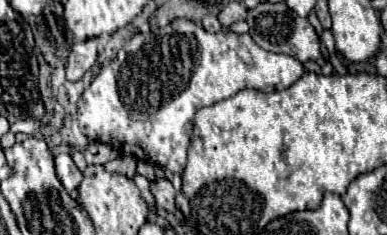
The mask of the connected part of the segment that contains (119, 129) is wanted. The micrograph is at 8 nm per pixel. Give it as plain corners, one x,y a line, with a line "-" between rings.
176,19
156,33
136,33
82,93
76,119
90,141
108,143
140,161
152,161
182,175
194,113
200,107
214,105
242,89
282,91
302,73
302,63
294,57
264,51
248,33
208,33
198,23

